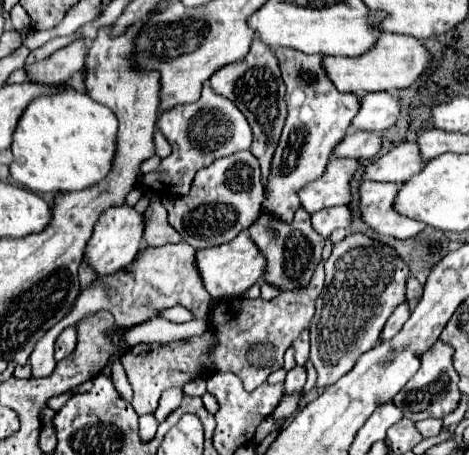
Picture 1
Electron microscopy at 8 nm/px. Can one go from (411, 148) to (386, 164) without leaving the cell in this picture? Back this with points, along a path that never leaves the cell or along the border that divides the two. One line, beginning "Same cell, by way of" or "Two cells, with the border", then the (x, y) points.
Same cell, by way of (400, 161)

